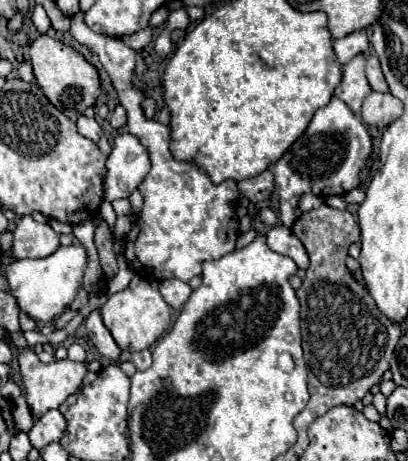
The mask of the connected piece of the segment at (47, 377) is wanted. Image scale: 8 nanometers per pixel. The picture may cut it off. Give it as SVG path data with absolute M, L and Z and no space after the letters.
M28 347L26 351L18 351L16 349L16 357L20 363L20 373L22 373L22 383L26 389L26 403L32 411L34 421L40 419L48 409L58 409L72 393L76 393L76 389L82 383L82 377L86 375L86 363L74 363L70 359L64 361L54 361L48 365L42 365L34 353L32 347Z

